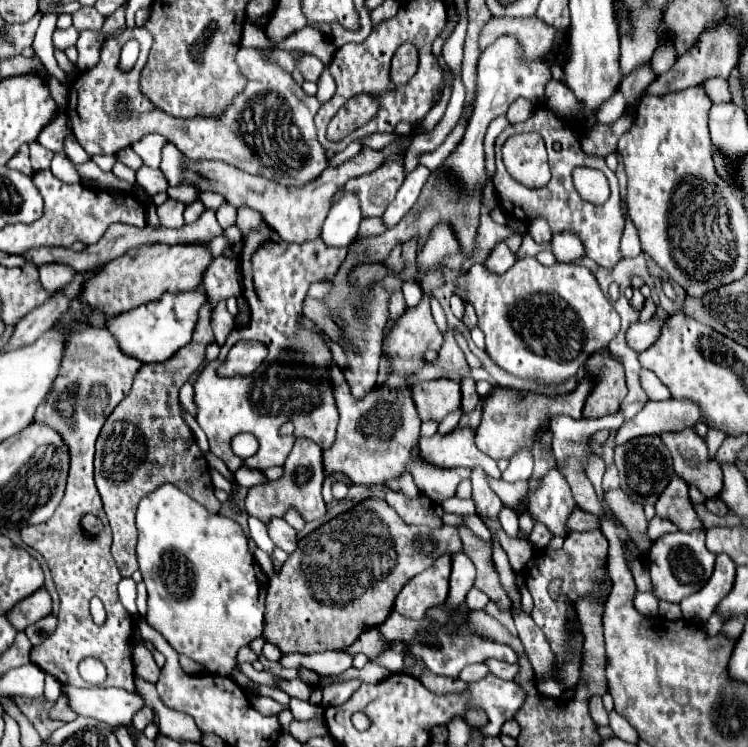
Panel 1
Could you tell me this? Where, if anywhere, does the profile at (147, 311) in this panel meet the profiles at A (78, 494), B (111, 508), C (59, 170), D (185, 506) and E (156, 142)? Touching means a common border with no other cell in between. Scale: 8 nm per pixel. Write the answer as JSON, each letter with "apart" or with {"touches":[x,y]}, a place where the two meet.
{"A":{"touches":[120,347]},"B":{"touches":[185,344]},"C":"apart","D":"apart","E":"apart"}

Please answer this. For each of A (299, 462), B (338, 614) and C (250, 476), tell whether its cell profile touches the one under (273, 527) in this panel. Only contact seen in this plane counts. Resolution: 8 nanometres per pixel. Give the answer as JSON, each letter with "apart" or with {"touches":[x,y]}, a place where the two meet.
{"A":{"touches":[272,516]},"B":{"touches":[295,548]},"C":"apart"}

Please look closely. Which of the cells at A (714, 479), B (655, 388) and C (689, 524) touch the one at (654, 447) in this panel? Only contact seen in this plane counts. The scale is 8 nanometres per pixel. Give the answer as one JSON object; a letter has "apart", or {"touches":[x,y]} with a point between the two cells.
{"A":{"touches":[669,454]},"B":"apart","C":{"touches":[664,489]}}

